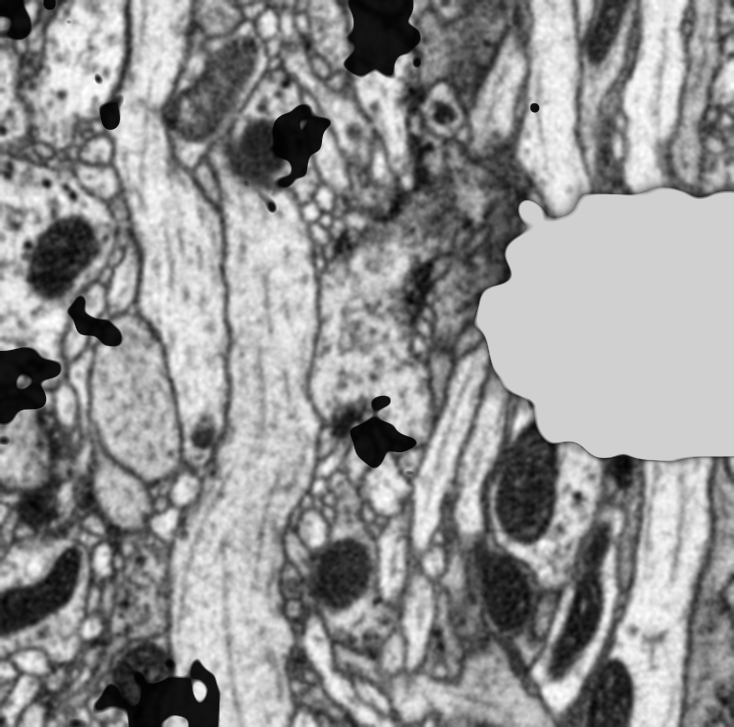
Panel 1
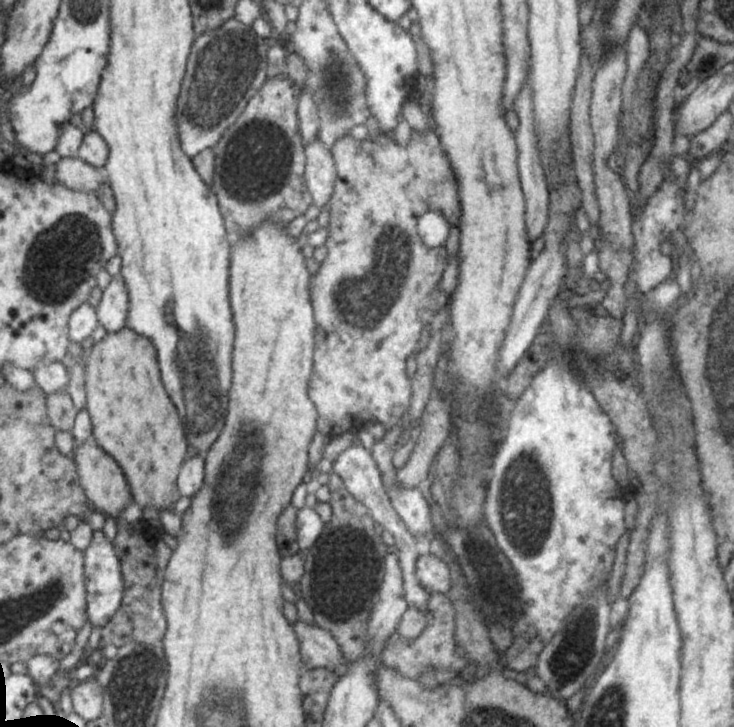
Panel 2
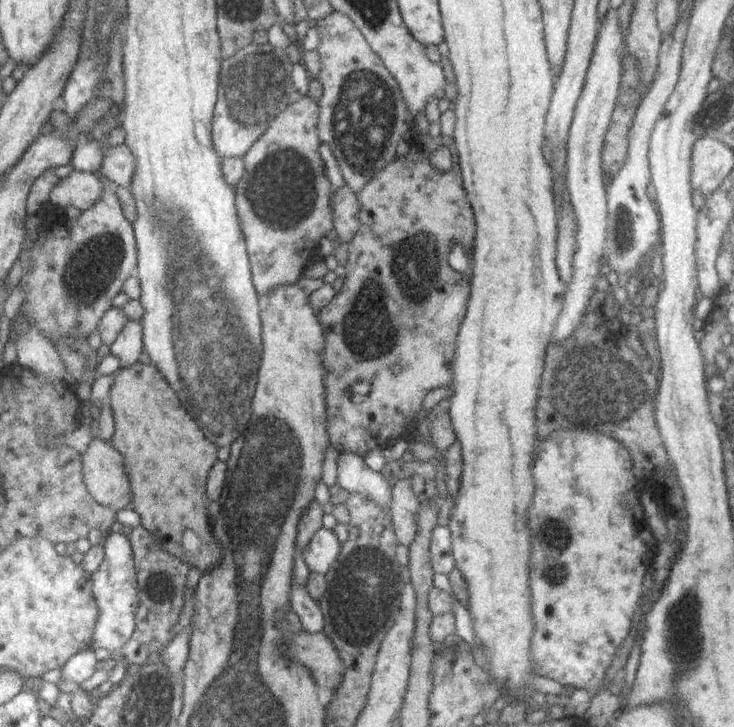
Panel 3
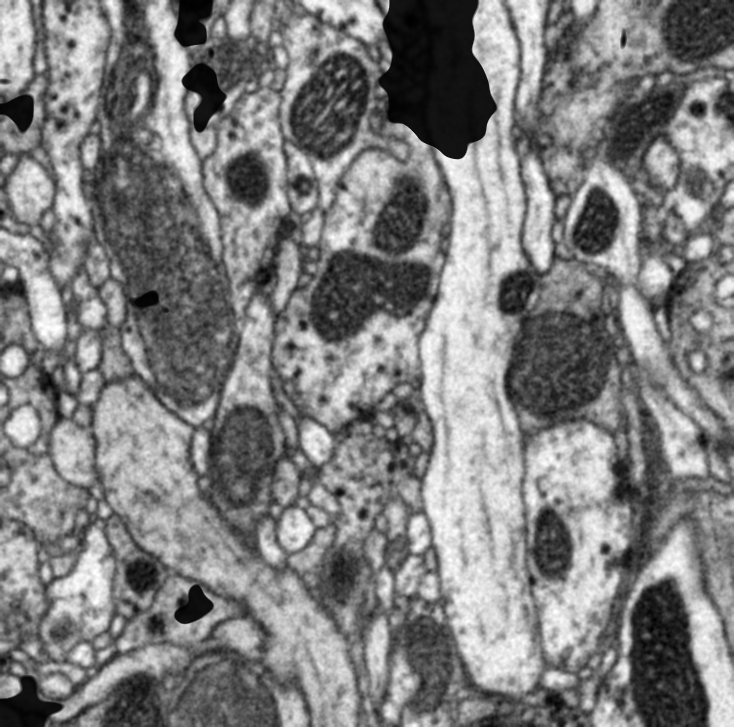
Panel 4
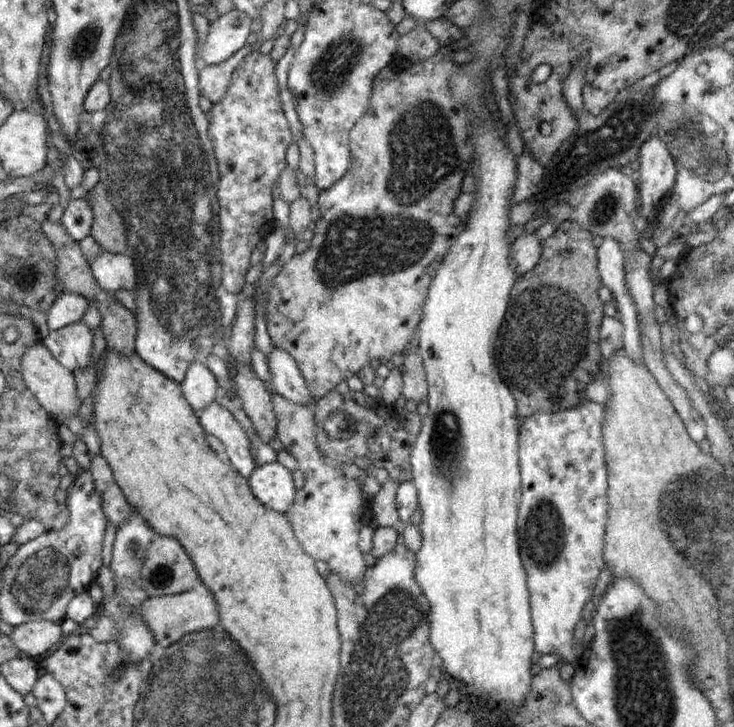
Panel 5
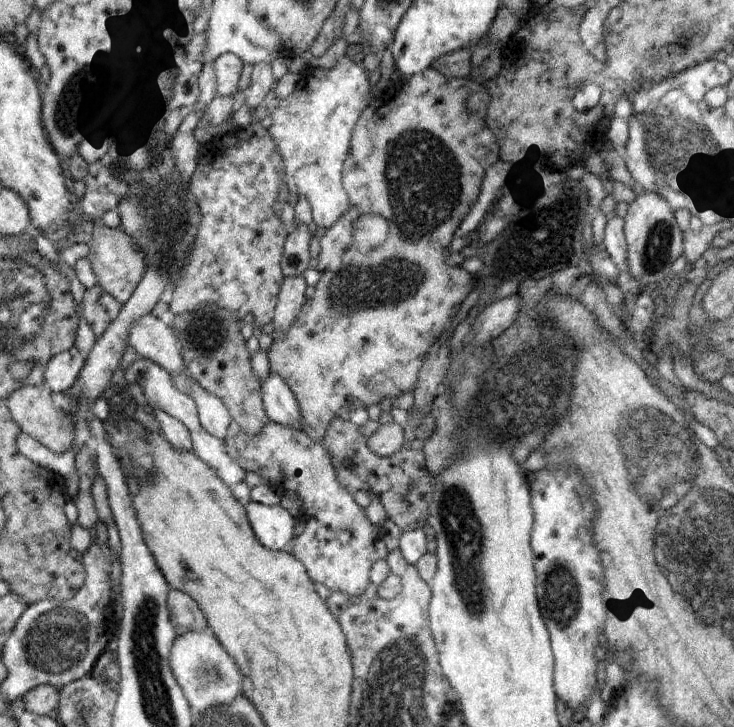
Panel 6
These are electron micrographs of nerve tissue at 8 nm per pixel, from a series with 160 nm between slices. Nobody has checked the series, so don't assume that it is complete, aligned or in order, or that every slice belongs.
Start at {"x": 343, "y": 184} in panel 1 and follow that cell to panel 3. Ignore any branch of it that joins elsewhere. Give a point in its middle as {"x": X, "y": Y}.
{"x": 347, "y": 206}

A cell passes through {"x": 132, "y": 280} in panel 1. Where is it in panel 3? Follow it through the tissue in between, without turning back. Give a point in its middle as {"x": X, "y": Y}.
{"x": 128, "y": 348}

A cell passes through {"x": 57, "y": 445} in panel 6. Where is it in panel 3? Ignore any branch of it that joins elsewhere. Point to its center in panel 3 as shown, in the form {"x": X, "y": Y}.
{"x": 106, "y": 473}

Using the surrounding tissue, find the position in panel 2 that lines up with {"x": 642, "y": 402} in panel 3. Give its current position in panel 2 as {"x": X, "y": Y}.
{"x": 618, "y": 374}

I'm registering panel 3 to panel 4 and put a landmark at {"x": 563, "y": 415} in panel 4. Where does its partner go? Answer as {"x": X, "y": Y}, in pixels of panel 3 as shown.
{"x": 586, "y": 441}

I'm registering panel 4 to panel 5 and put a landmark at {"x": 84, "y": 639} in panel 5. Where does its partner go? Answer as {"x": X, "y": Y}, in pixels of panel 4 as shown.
{"x": 104, "y": 691}

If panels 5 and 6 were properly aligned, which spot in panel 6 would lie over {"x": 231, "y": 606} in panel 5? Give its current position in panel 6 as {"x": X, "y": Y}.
{"x": 249, "y": 651}

